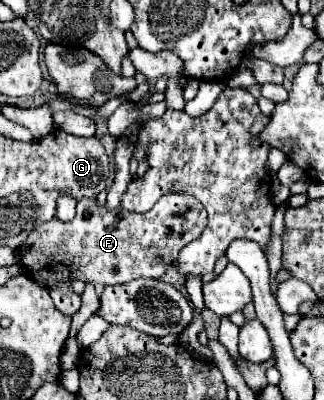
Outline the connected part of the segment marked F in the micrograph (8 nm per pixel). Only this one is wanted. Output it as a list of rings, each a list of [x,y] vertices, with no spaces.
[[[166,194],[144,214],[124,210],[122,206],[108,210],[96,198],[80,198],[74,220],[60,222],[52,218],[32,230],[28,240],[18,248],[18,264],[26,268],[36,284],[48,290],[72,280],[92,282],[98,288],[136,278],[158,280],[176,262],[180,250],[200,238],[208,222],[206,216],[204,206],[188,194]]]

